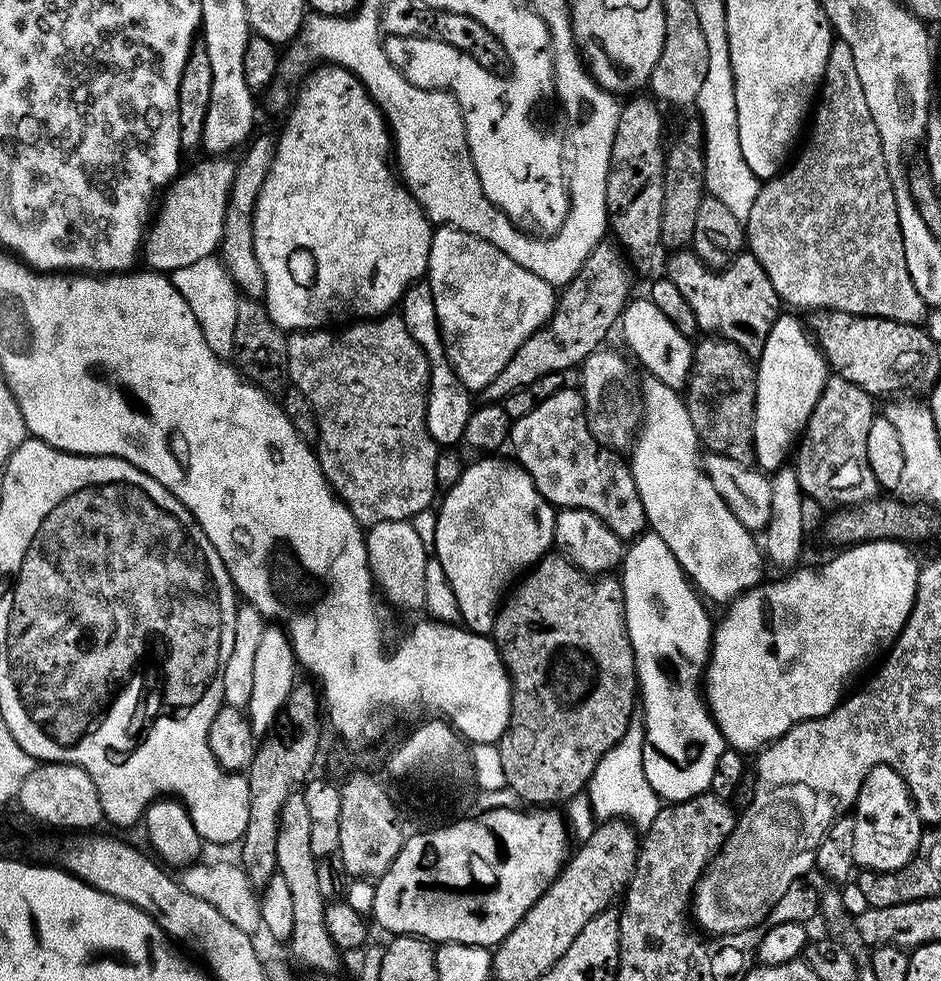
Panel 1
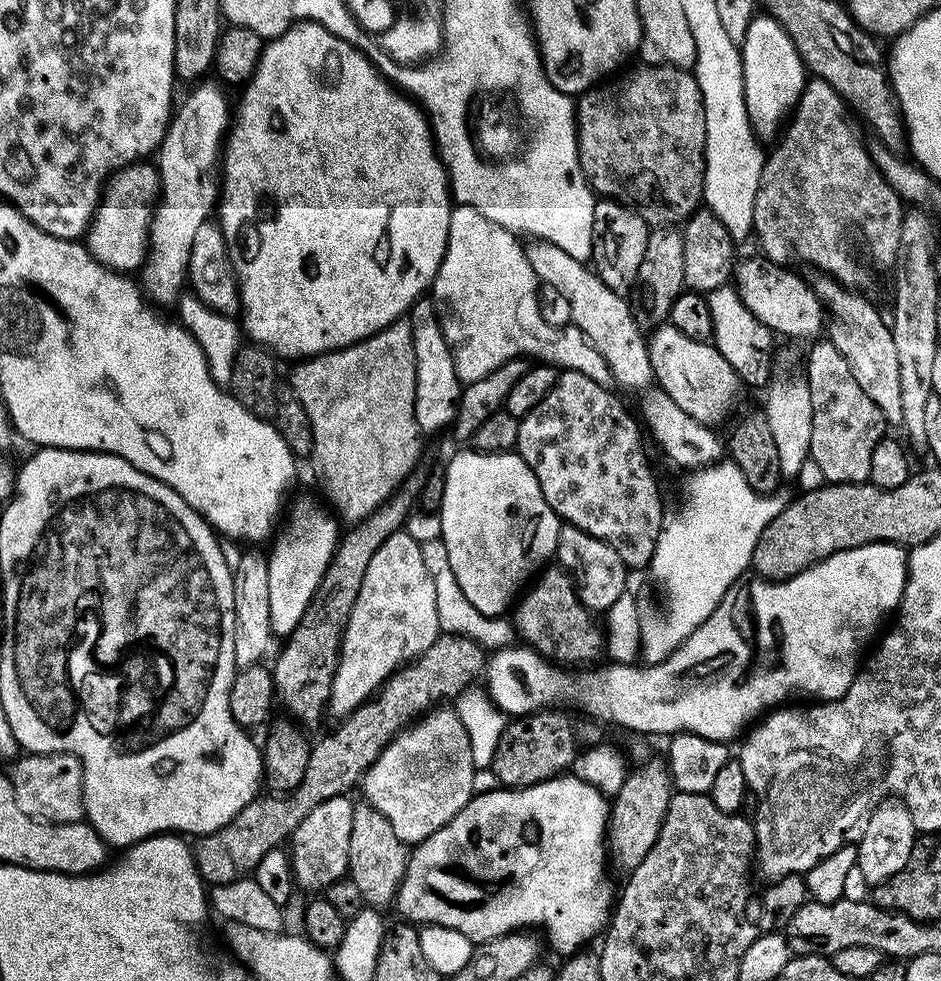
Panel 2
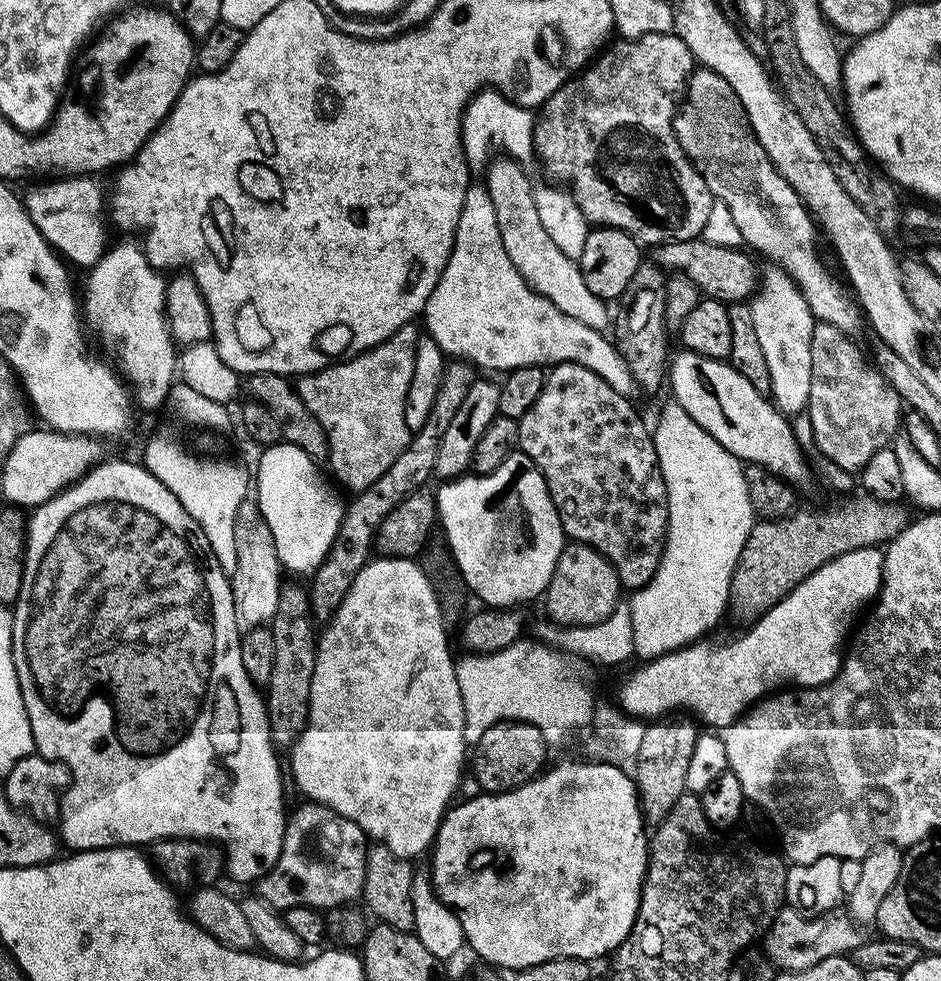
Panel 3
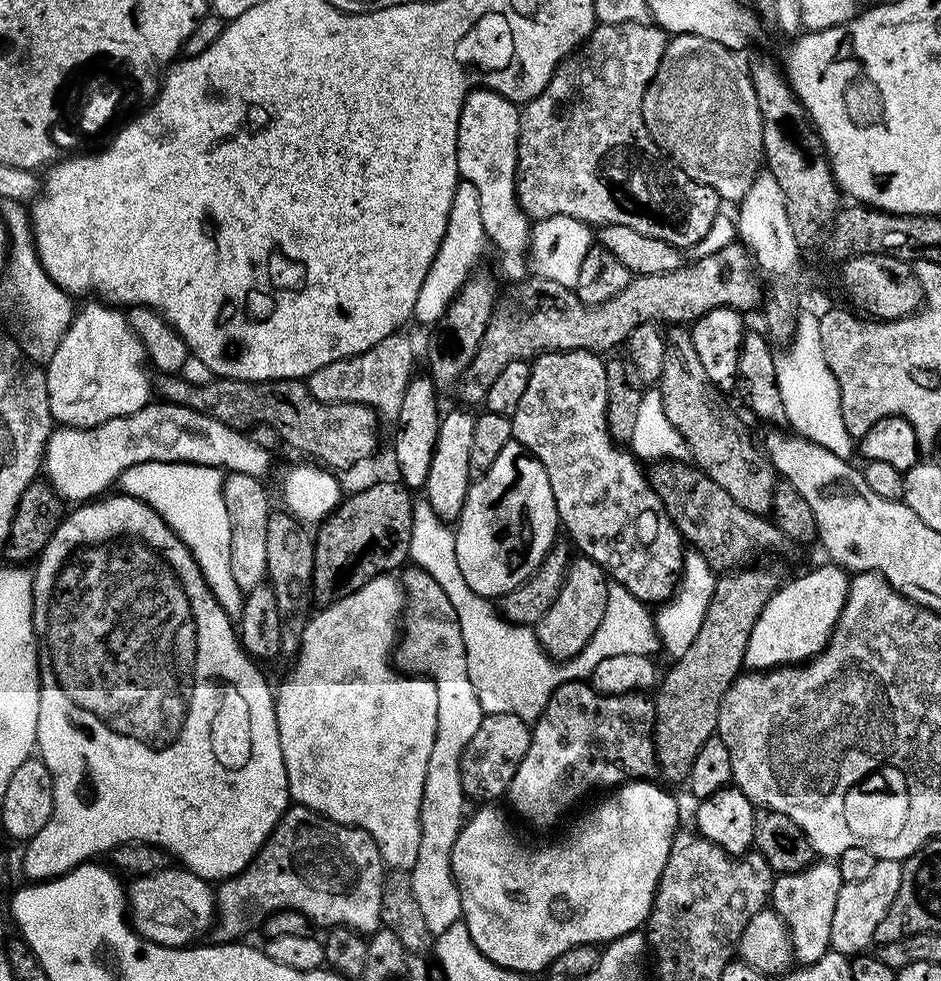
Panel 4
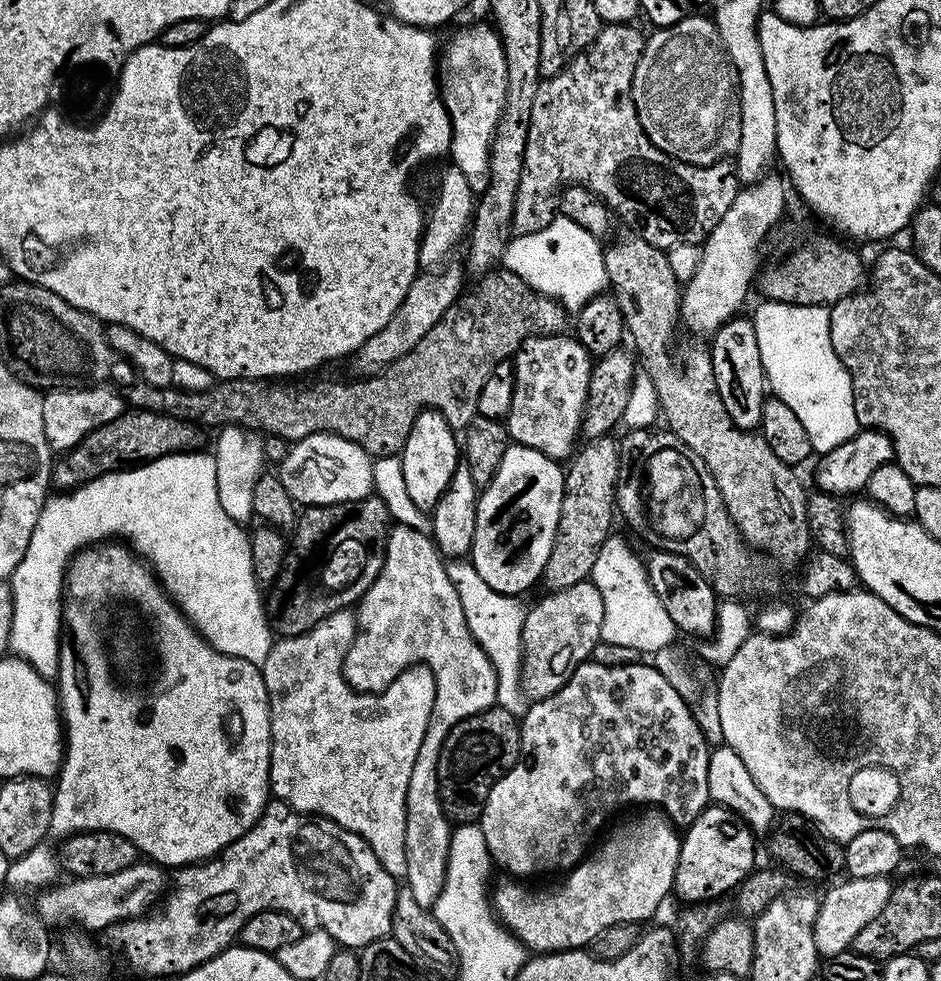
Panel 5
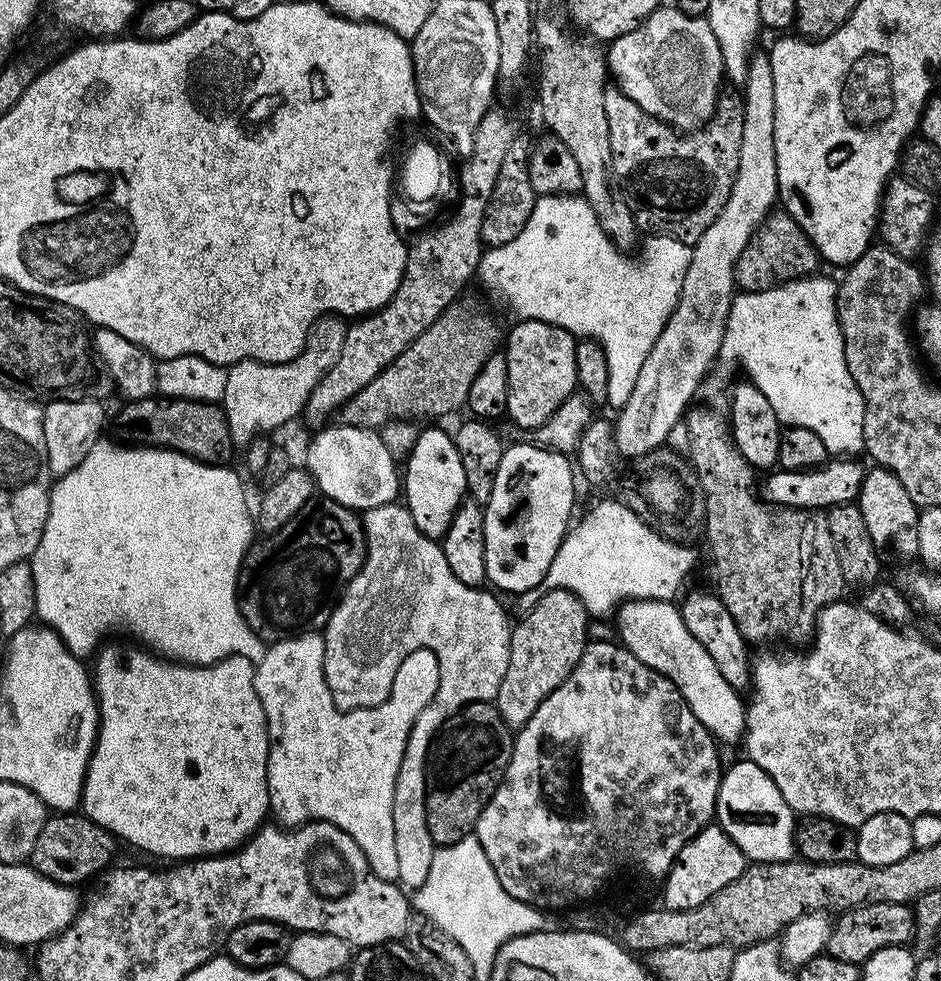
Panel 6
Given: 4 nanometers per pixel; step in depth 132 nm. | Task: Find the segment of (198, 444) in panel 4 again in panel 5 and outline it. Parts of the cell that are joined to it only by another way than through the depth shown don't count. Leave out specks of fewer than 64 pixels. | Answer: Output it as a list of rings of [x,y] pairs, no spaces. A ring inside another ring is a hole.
[[[319,432],[289,447],[286,458],[278,465],[278,475],[297,505],[345,504],[373,495],[372,462],[373,457],[362,446],[329,432]]]

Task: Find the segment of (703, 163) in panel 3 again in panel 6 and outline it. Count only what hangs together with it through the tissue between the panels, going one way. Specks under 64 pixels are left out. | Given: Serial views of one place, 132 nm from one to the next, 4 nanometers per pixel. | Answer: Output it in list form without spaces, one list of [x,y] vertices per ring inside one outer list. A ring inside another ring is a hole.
[[[675,6],[655,8],[630,34],[622,34],[606,48],[606,63],[615,87],[626,94],[646,114],[656,117],[671,128],[687,134],[703,129],[716,113],[716,105],[722,99],[720,83],[725,83],[724,59],[704,16],[687,16]]]

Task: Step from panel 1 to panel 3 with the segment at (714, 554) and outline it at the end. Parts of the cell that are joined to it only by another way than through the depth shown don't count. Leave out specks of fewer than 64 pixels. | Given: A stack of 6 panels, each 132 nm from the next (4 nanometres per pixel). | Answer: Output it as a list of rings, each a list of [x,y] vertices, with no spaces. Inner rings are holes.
[[[511,158],[493,159],[486,169],[486,187],[490,194],[490,202],[494,202],[494,214],[498,218],[498,234],[502,234],[502,246],[506,246],[506,254],[510,254],[510,262],[522,274],[541,296],[546,297],[562,314],[570,314],[570,318],[578,318],[578,322],[586,322],[594,330],[604,332],[610,324],[609,305],[599,300],[586,288],[586,281],[580,273],[577,261],[572,260],[562,250],[558,250],[558,242],[550,238],[546,226],[542,226],[542,218],[538,218],[538,206],[534,184],[528,181],[521,165]]]

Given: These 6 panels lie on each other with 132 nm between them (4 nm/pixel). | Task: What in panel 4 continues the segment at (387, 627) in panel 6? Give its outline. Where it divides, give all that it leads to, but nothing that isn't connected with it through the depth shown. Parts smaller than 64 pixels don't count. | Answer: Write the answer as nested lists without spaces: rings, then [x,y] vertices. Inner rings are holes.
[[[408,566],[402,572],[404,610],[402,631],[394,652],[394,664],[401,673],[426,676],[438,690],[438,730],[434,734],[434,748],[430,750],[430,762],[426,765],[426,782],[422,786],[422,810],[420,811],[420,837],[418,859],[410,869],[414,898],[422,910],[422,919],[433,934],[450,930],[461,923],[460,895],[452,873],[452,851],[460,829],[464,826],[466,797],[460,778],[462,750],[470,738],[474,738],[485,716],[474,694],[474,682],[470,682],[470,670],[466,670],[466,646],[462,642],[462,630],[446,598],[446,590],[426,574],[426,570]]]

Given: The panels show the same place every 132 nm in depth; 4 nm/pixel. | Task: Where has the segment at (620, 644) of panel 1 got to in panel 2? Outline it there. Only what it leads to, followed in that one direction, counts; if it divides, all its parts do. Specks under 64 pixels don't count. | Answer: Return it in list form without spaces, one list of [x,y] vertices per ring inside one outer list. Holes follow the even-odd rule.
[[[548,566],[535,577],[534,583],[519,597],[514,608],[517,637],[527,647],[533,648],[536,653],[544,657],[545,660],[551,660],[561,666],[588,666],[599,661],[596,659],[600,655],[603,657],[606,652],[605,629],[601,625],[600,628],[596,625],[597,617],[589,612],[586,606],[582,606],[576,590],[577,587],[572,577],[563,568]],[[541,710],[513,719],[505,727],[496,749],[491,770],[505,788],[529,788],[563,776],[571,769],[578,753],[577,729],[560,710]]]

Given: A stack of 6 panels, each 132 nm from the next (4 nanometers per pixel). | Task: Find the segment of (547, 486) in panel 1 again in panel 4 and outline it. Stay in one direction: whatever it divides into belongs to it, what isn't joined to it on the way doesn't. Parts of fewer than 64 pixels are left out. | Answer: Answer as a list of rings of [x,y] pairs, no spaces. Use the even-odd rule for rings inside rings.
[[[541,352],[531,361],[530,383],[526,385],[526,391],[522,393],[522,399],[518,402],[518,410],[514,410],[512,417],[512,438],[517,444],[521,444],[531,456],[538,458],[546,470],[546,478],[550,478],[550,490],[554,490],[554,506],[556,518],[561,529],[568,531],[567,539],[574,545],[575,551],[581,557],[593,560],[602,570],[608,573],[615,583],[621,584],[634,596],[647,606],[660,606],[665,601],[673,599],[680,587],[681,572],[686,555],[686,541],[680,532],[672,525],[664,503],[658,498],[648,480],[647,471],[642,467],[641,461],[633,456],[627,447],[621,446],[612,439],[608,423],[606,422],[606,394],[608,383],[606,382],[607,363],[594,352]]]

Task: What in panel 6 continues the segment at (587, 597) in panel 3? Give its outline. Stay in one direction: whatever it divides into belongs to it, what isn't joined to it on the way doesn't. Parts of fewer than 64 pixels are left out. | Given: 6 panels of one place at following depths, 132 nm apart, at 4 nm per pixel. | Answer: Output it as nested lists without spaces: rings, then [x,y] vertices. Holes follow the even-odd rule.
[[[550,589],[527,617],[515,621],[510,638],[510,658],[506,666],[506,674],[502,678],[502,686],[498,686],[498,694],[494,701],[498,714],[502,714],[509,728],[518,730],[526,722],[530,722],[534,710],[538,710],[538,706],[542,706],[544,699],[555,688],[562,686],[562,682],[566,682],[574,666],[578,666],[584,647],[590,642],[587,636],[589,619],[589,614],[583,608],[582,602],[569,589]]]

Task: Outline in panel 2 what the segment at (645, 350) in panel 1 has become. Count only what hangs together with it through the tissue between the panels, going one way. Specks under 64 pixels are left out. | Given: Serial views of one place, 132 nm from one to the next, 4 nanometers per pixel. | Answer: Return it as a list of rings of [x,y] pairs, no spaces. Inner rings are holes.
[[[660,326],[648,340],[648,353],[652,363],[652,375],[655,383],[690,418],[709,426],[717,426],[728,416],[728,411],[736,404],[736,395],[742,391],[740,380],[730,370],[730,362],[722,358],[716,345],[703,340],[686,338],[671,326]]]

